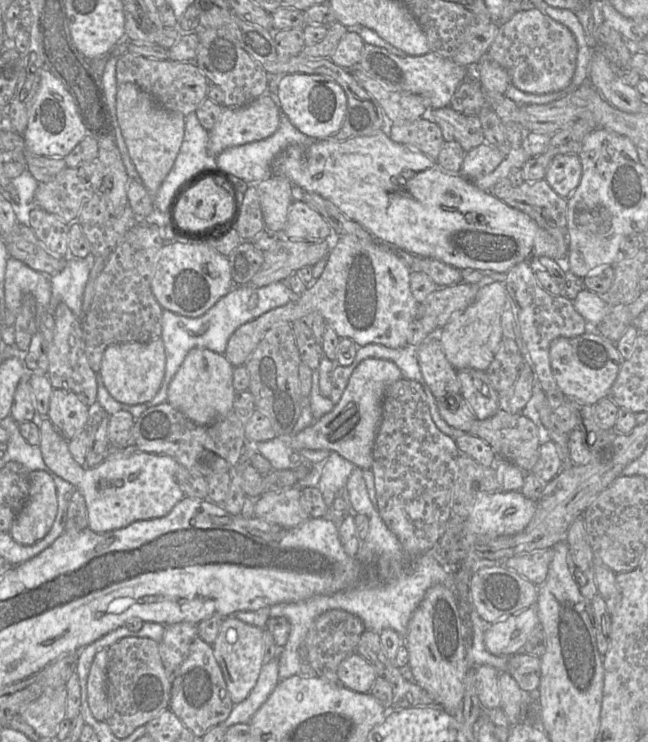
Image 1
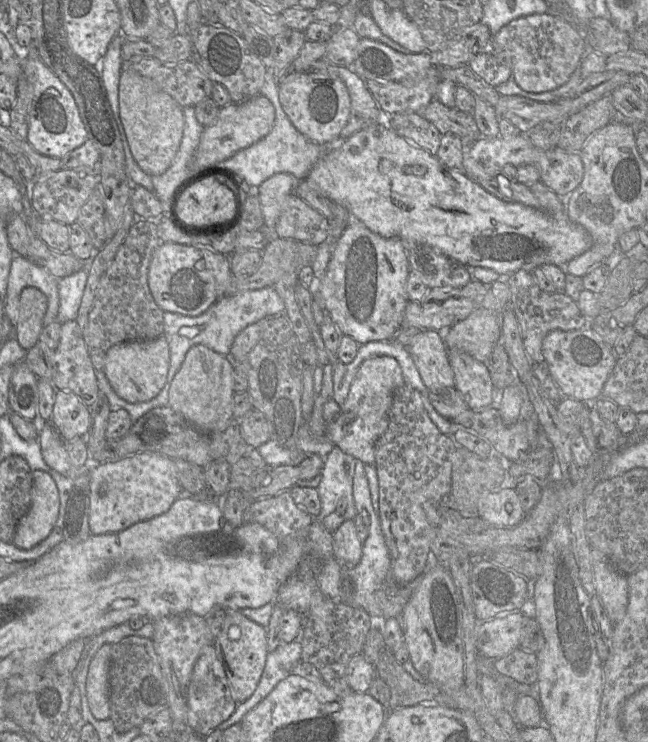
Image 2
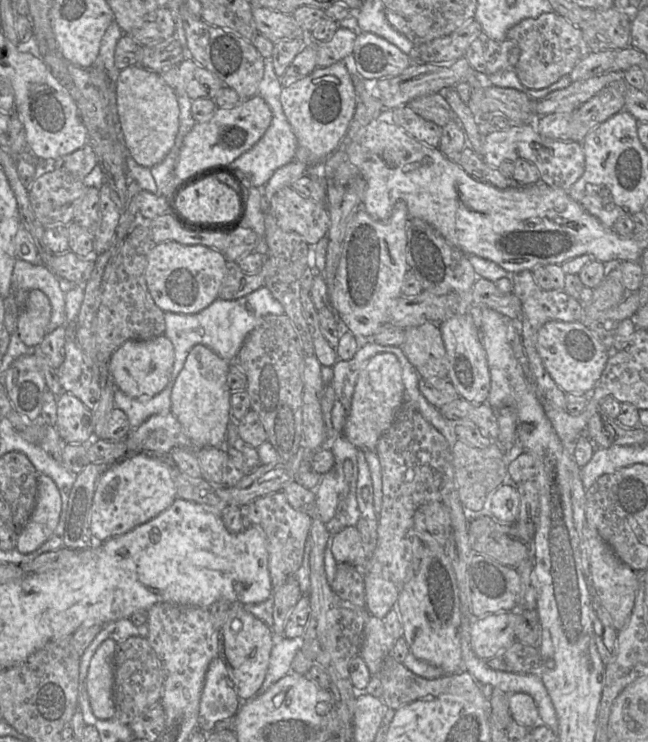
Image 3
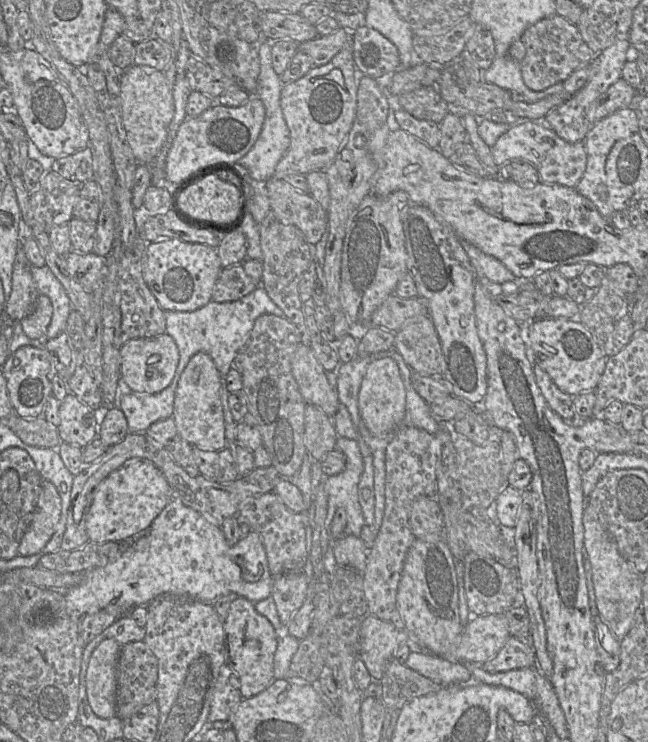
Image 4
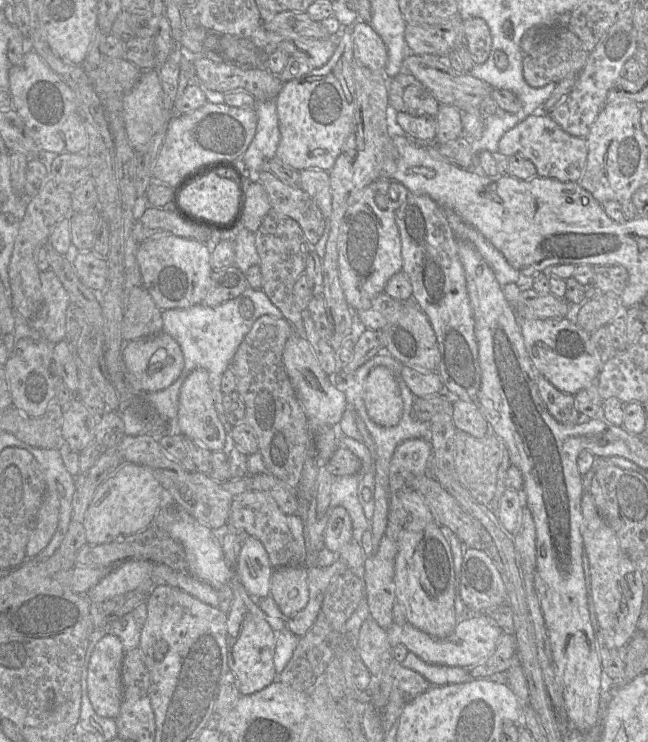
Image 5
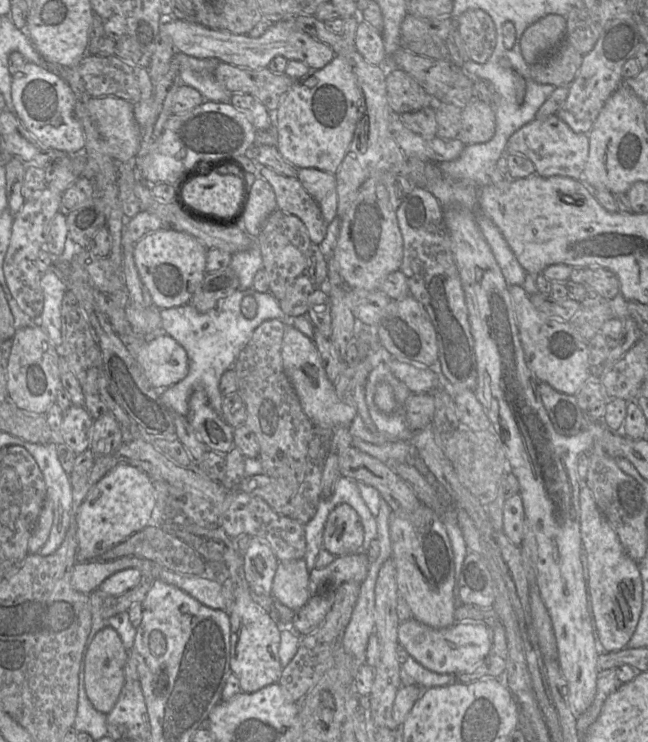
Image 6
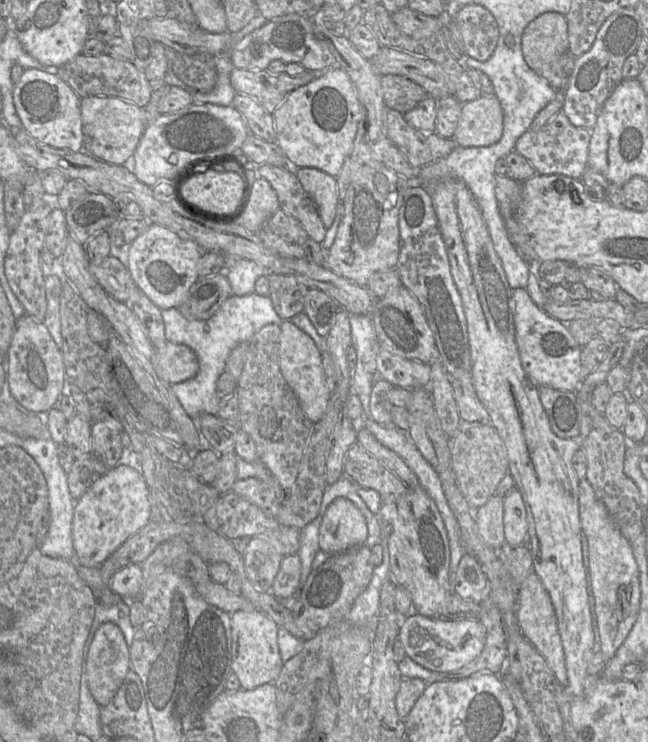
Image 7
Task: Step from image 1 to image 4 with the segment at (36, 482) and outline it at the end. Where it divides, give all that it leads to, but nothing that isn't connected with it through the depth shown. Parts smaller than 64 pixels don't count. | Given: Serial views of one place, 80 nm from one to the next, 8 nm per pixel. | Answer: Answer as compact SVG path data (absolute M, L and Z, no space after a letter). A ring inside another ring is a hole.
M42 479L41 493L32 522L23 536L18 554L31 556L40 552L53 536L61 515L61 498L57 488Z

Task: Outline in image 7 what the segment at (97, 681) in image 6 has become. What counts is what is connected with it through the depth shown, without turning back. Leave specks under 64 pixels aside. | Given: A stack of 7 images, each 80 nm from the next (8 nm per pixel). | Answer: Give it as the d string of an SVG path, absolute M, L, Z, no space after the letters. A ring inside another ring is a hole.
M114 623L102 624L94 634L88 653L86 670L86 680L91 695L100 707L106 706L130 670L129 647L121 630Z

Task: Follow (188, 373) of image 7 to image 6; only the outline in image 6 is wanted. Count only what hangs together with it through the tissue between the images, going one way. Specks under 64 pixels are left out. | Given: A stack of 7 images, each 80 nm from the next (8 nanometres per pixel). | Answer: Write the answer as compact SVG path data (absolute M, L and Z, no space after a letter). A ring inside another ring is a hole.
M165 332L146 339L136 348L135 359L150 384L158 390L178 383L189 372L186 350Z

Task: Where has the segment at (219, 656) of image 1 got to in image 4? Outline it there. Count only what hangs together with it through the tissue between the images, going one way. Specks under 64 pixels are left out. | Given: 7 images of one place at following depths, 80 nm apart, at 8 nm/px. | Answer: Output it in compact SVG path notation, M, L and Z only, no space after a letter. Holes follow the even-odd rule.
M234 596L228 615L223 623L225 663L239 679L239 692L242 698L251 698L265 690L274 680L274 654L277 648L277 632L270 621L259 614L254 603L244 597Z

